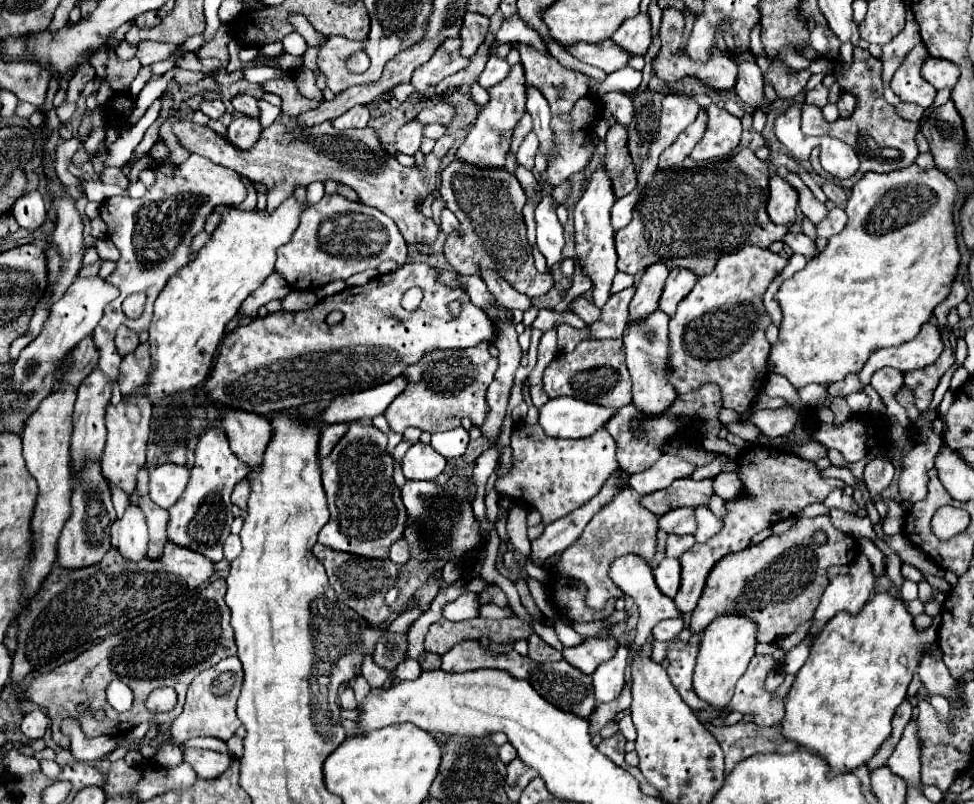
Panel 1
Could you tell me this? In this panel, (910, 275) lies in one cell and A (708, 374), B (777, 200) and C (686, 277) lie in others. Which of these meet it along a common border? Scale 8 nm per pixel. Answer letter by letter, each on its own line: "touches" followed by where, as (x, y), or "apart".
A: touches (768, 358)
B: apart
C: apart

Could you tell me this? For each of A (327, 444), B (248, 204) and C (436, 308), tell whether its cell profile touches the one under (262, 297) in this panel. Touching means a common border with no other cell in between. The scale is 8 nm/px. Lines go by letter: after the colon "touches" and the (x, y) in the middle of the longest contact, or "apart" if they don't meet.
A: apart
B: apart
C: touches (232, 330)

